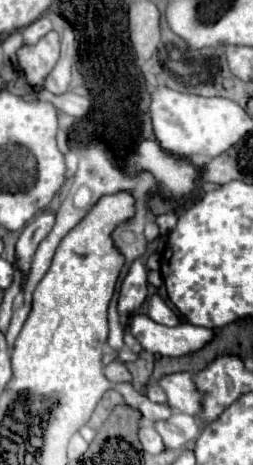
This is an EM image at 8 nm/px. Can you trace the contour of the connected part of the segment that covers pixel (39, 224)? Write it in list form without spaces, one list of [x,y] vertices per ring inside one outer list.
[[[41,212],[37,218],[33,218],[23,230],[21,230],[21,236],[19,236],[19,242],[17,242],[17,262],[19,262],[19,268],[23,270],[23,274],[27,276],[29,268],[31,268],[31,258],[33,258],[33,252],[35,248],[39,246],[39,242],[51,232],[55,224],[55,214],[53,212]]]

